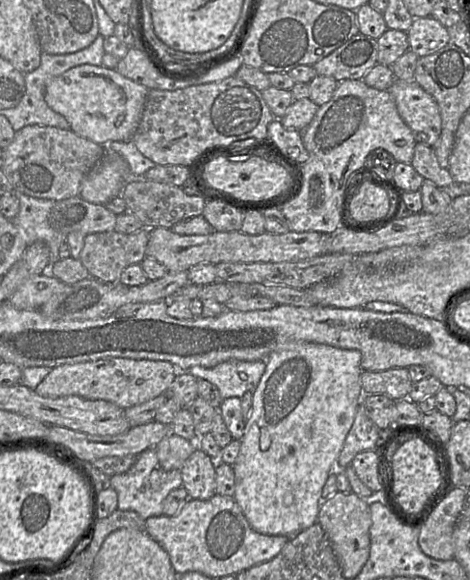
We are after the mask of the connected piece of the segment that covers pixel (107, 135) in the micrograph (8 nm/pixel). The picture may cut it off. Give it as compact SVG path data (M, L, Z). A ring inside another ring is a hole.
M83 64L54 77L46 85L45 102L70 124L78 136L106 146L111 141L130 141L144 111L149 89L115 69Z

